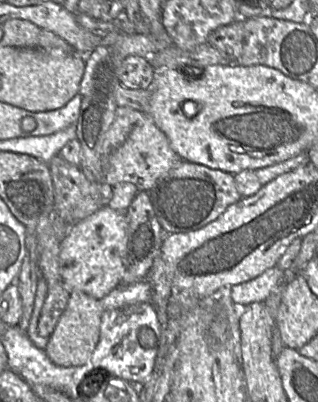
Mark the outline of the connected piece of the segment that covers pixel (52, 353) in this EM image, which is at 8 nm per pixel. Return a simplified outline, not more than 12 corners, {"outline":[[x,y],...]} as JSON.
{"outline":[[72,291],[44,349],[61,367],[85,364],[104,309]]}

